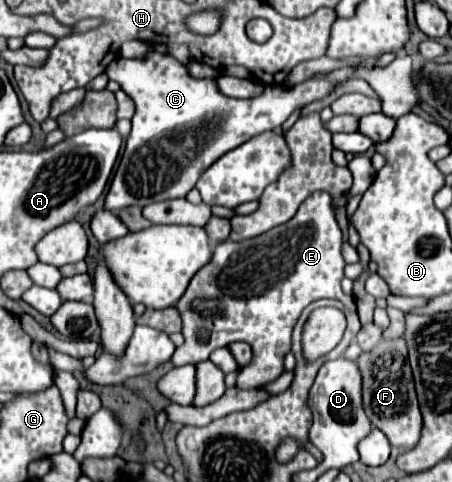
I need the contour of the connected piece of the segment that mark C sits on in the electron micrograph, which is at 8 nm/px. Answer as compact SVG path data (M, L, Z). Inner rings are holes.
M150 51L150 57L140 61L120 57L106 67L106 75L116 81L136 105L132 131L104 201L104 209L114 215L132 205L146 207L156 201L186 197L202 171L224 153L258 133L280 127L296 107L304 107L332 91L332 83L308 79L288 91L284 91L282 85L268 85L258 97L234 99L222 95L214 79L194 79L172 55L164 57L156 51Z

